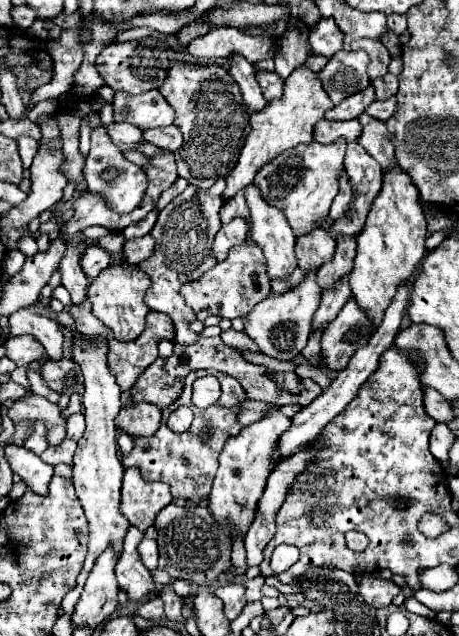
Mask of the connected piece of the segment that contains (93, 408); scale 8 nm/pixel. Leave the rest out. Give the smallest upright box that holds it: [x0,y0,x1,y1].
[72,337,130,573]

